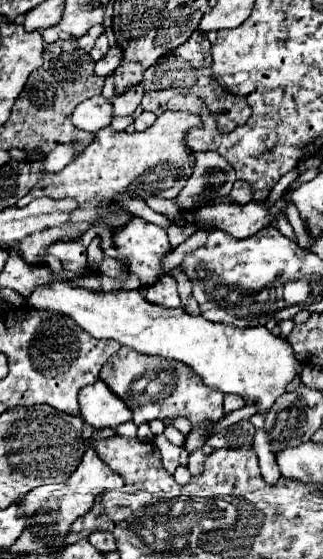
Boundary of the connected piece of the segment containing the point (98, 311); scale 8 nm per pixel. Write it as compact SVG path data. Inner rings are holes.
M51 256L47 260L47 266L51 268L55 280L47 286L37 288L37 292L33 292L33 296L29 296L29 304L35 310L61 312L61 314L73 318L93 338L113 338L123 346L135 348L137 352L179 360L179 362L187 364L189 368L193 368L193 372L199 374L207 386L217 388L221 392L239 394L247 404L257 404L261 408L261 414L265 414L273 406L273 402L281 394L285 394L285 386L297 376L297 372L301 368L301 364L293 356L293 350L289 348L287 340L273 336L265 326L235 328L235 326L225 326L225 324L213 324L213 322L205 320L203 316L187 314L183 308L161 308L157 304L149 304L139 290L123 290L117 294L105 294L105 292L91 292L91 290L75 288L57 278L63 272L59 260L53 260L53 256Z

